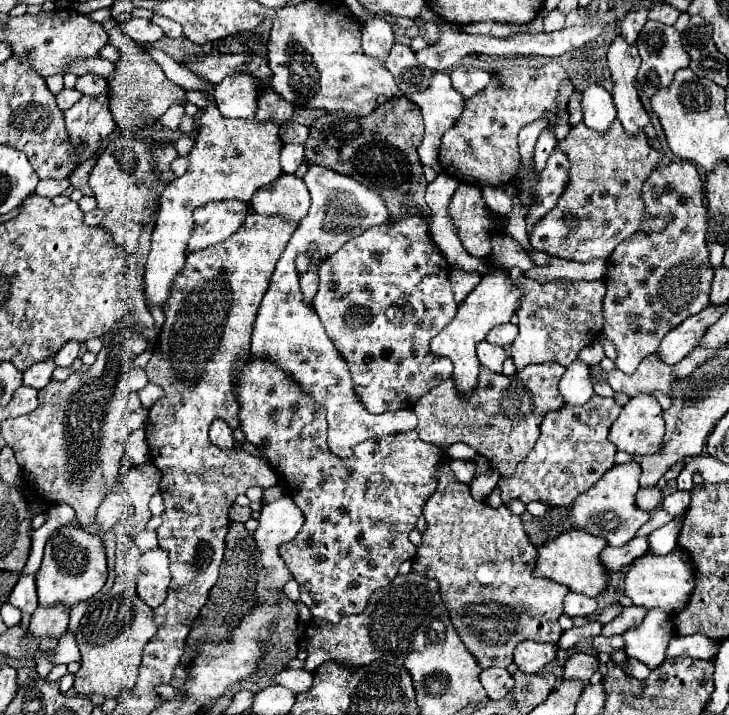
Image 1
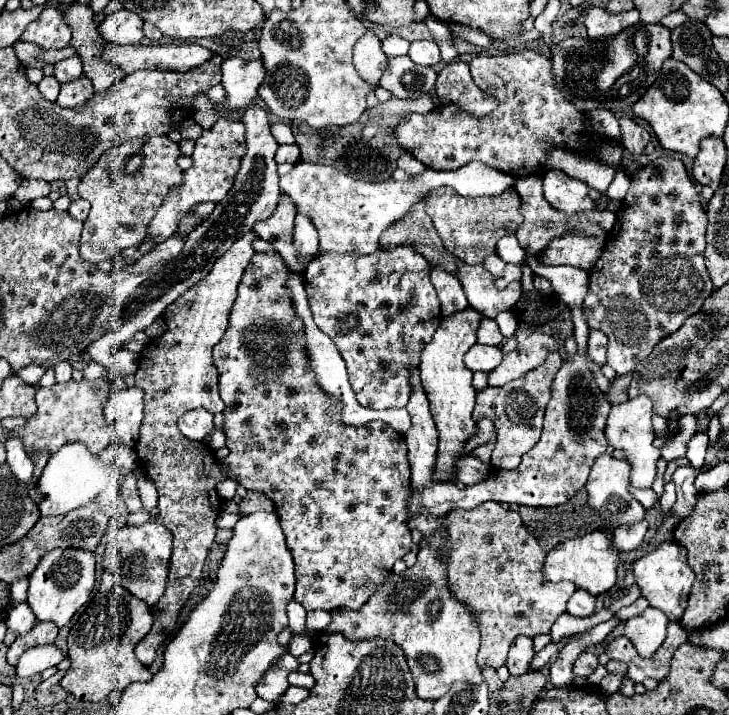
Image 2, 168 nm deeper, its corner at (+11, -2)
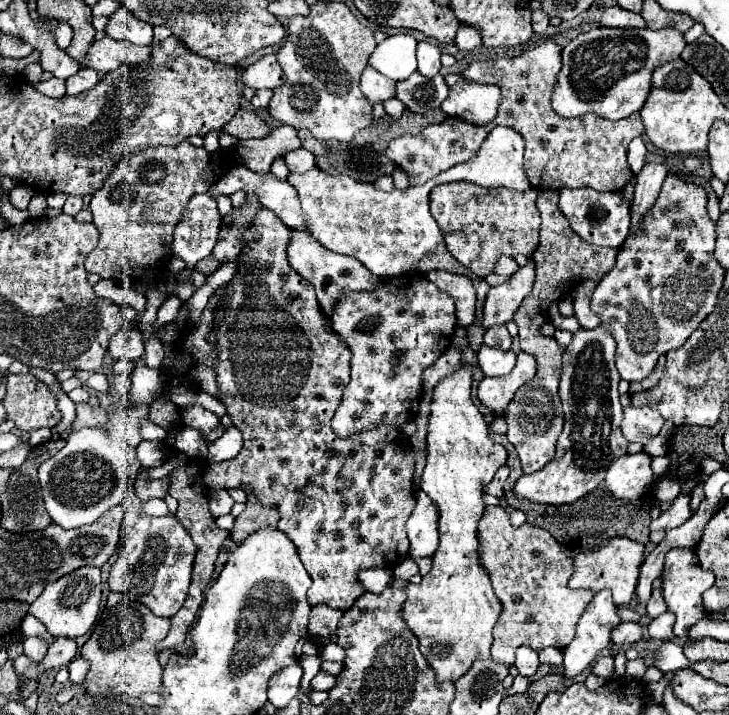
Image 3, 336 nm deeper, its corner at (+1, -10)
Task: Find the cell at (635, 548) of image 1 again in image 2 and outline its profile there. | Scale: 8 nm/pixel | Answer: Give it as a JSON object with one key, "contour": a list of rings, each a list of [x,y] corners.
{"contour":[[[642,520],[638,524],[630,524],[630,526],[618,526],[610,538],[612,550],[616,550],[618,554],[640,550],[646,542],[646,532],[648,532],[646,520]]]}

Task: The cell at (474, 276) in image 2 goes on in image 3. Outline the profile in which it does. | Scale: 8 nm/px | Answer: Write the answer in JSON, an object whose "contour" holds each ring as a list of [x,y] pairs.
{"contour":[[[540,190],[536,200],[538,212],[542,216],[540,226],[540,246],[532,254],[534,266],[536,266],[536,280],[532,292],[524,298],[522,306],[514,314],[514,322],[518,324],[520,348],[536,358],[538,370],[536,376],[518,388],[514,400],[504,410],[506,422],[508,422],[508,440],[514,444],[524,474],[532,474],[540,468],[544,468],[556,452],[556,440],[564,426],[564,412],[562,402],[558,396],[558,382],[562,374],[562,352],[564,348],[552,340],[546,338],[540,328],[544,322],[548,322],[548,306],[554,300],[560,300],[568,296],[568,292],[574,288],[574,284],[580,284],[586,278],[598,278],[598,274],[608,272],[616,262],[616,248],[598,248],[574,234],[570,230],[570,224],[566,216],[558,210],[558,190]]]}

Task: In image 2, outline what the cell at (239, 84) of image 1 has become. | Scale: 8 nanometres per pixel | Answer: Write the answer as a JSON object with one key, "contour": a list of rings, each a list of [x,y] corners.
{"contour":[[[228,58],[222,62],[222,86],[226,98],[220,104],[222,112],[234,114],[252,106],[258,96],[258,86],[264,80],[264,68],[260,60],[244,62],[240,58]]]}

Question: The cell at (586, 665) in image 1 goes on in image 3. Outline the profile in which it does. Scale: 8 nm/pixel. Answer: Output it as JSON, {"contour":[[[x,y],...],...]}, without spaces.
{"contour":[[[600,656],[594,666],[592,666],[592,674],[602,676],[602,678],[612,678],[614,676],[614,658],[612,656]]]}

